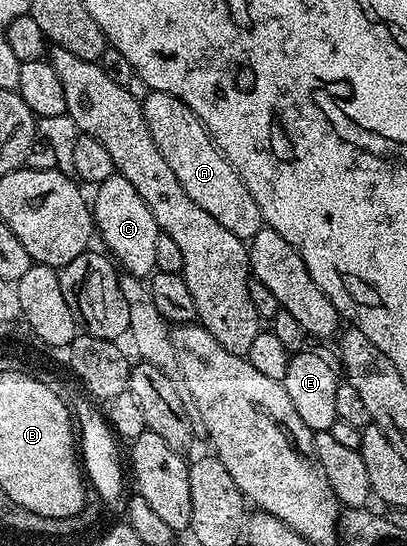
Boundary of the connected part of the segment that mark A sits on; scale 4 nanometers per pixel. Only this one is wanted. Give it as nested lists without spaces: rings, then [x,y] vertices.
[[[150,91],[141,98],[142,114],[148,123],[148,131],[152,135],[152,143],[160,147],[160,155],[168,162],[168,167],[180,179],[180,187],[188,191],[188,196],[220,227],[228,227],[232,235],[242,241],[249,242],[264,227],[260,207],[256,207],[256,199],[252,199],[252,191],[244,187],[240,175],[230,166],[230,160],[218,150],[210,138],[204,122],[195,115],[176,95],[168,95],[164,91]]]

